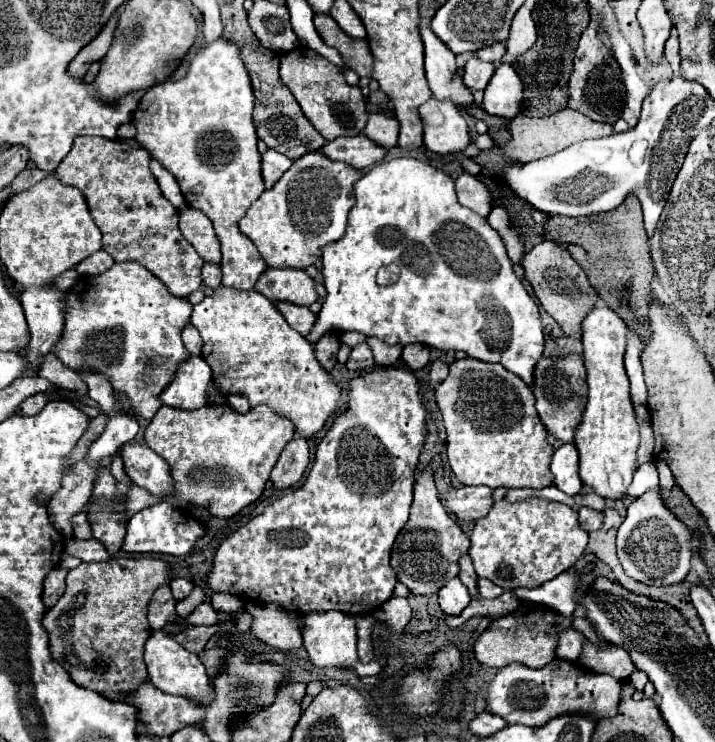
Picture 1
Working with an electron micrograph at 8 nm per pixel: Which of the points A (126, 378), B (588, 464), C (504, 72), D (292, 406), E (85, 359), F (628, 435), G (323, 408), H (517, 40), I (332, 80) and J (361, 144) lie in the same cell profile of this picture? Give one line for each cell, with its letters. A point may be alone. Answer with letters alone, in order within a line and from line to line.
A E
B F
C
D G
H
I
J

